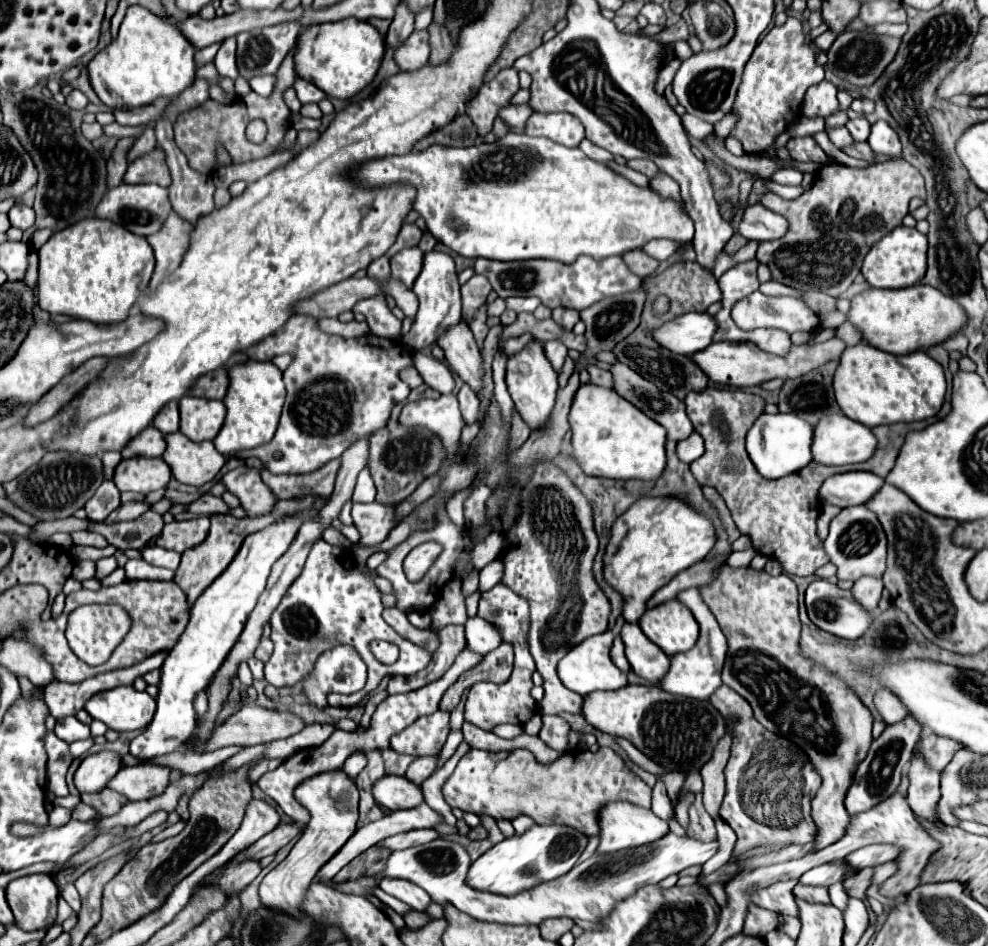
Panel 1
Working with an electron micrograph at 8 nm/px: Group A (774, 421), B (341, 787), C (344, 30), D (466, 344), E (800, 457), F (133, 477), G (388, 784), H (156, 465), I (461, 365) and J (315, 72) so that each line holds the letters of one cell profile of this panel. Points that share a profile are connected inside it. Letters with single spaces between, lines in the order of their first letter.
A E
B
C J
D I
F H
G

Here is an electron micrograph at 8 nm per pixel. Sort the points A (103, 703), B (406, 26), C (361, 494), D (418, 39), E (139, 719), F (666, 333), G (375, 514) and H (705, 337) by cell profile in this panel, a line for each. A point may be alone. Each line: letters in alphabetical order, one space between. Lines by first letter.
A E
B
C
D
F H
G

